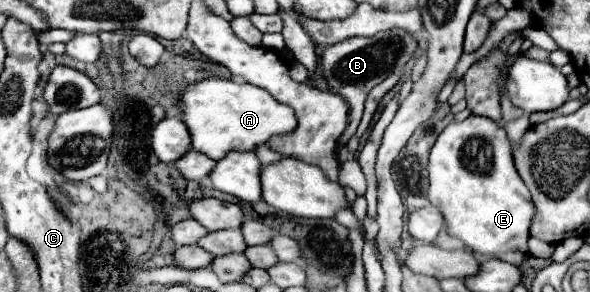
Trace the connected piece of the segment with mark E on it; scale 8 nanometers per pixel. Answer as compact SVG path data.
M469 115L465 121L453 121L445 131L441 131L429 157L429 201L443 213L447 233L461 239L469 251L485 257L497 257L517 267L531 257L527 241L529 227L535 217L535 205L529 189L515 171L511 143L499 123L487 117Z

